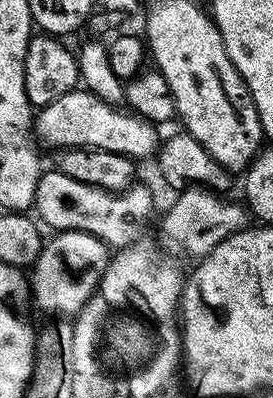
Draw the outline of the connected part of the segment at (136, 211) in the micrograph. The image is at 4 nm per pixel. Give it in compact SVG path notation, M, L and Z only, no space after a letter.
M56 168L46 169L41 175L39 184L35 188L35 200L32 209L36 217L46 226L50 226L50 231L60 232L63 230L78 230L94 234L99 240L103 240L110 248L120 248L130 246L138 238L146 233L145 225L149 222L149 217L153 214L153 194L145 186L134 184L128 190L121 191L120 194L110 194L107 190L100 190L91 184L83 184L79 180L71 180L71 176L64 174L62 170Z

